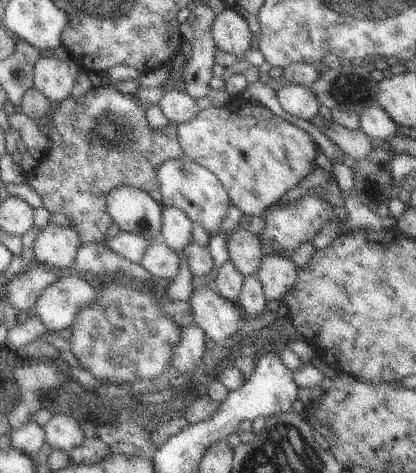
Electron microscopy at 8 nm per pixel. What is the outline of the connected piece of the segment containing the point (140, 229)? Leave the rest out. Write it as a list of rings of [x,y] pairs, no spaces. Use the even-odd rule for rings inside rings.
[[[120,185],[108,193],[106,200],[107,213],[122,232],[160,239],[164,206],[156,195],[134,185]]]

